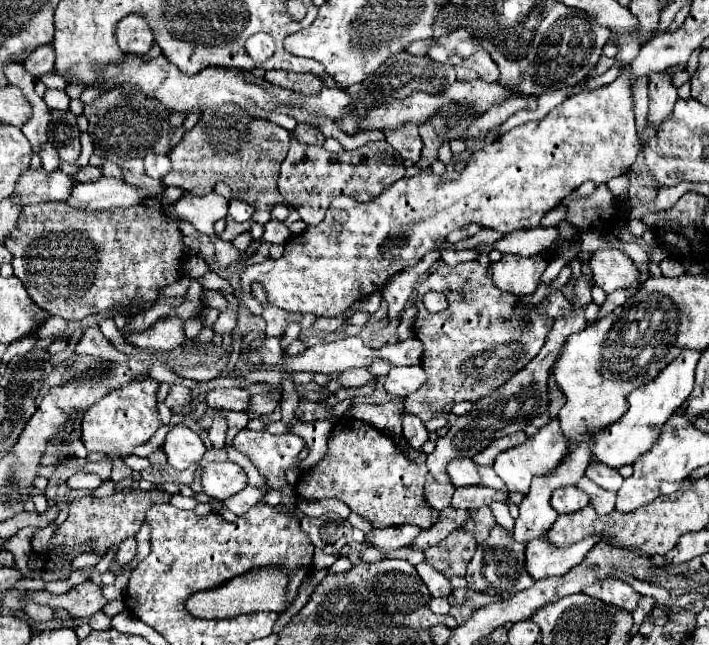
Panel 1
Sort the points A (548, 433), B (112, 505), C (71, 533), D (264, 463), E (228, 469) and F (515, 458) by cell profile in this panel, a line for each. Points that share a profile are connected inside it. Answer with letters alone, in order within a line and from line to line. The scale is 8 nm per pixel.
A F
B C
D
E

